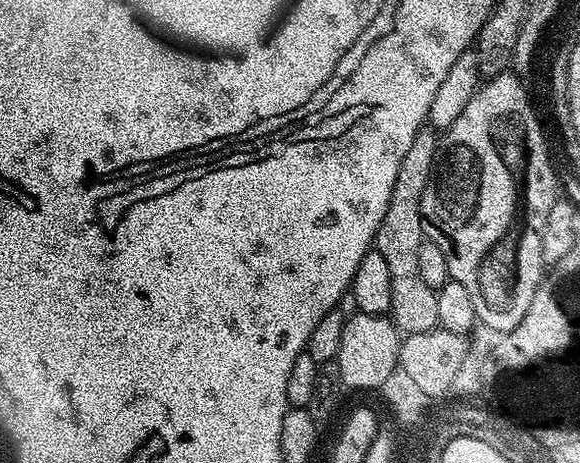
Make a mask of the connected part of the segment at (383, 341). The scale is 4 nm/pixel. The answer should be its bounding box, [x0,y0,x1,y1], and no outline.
[335,311,402,390]

